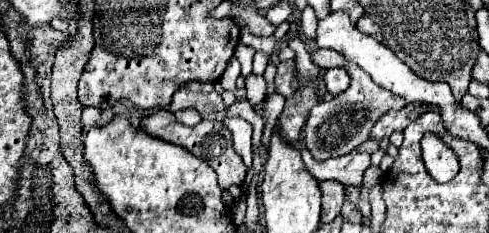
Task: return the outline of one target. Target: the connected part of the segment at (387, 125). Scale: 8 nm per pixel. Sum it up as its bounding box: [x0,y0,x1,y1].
[371,103,439,139]

